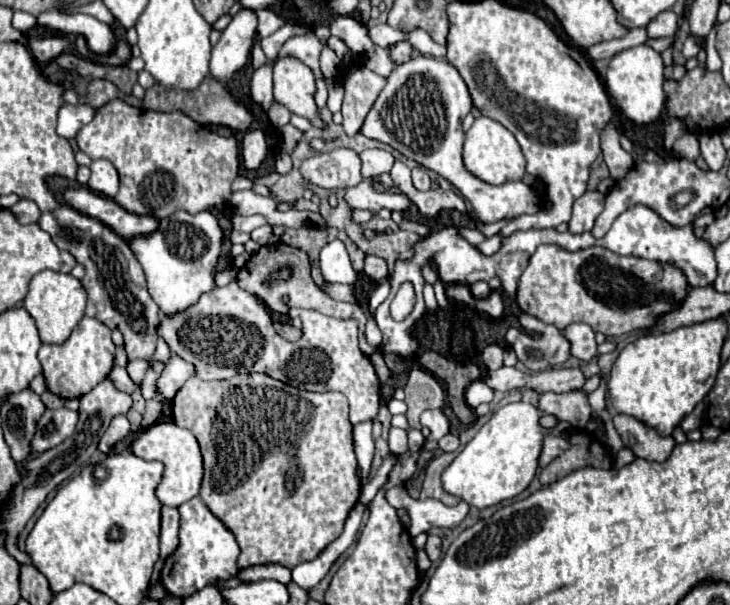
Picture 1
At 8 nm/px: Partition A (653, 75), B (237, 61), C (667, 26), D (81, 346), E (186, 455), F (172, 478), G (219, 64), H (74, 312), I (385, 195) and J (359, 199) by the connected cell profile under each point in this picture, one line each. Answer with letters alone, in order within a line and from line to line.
A
B G
C
D
E F
H
I J

